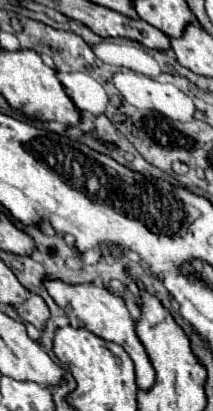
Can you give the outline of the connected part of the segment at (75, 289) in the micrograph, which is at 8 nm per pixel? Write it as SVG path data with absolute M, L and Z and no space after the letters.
M45 281L45 287L49 291L49 295L53 297L53 301L65 311L65 315L69 317L69 323L73 327L85 327L91 333L95 333L97 337L117 343L121 345L127 355L133 359L135 365L135 377L137 377L137 387L147 391L153 387L155 383L155 369L147 357L145 347L141 345L137 333L135 333L135 321L129 315L129 309L125 305L125 301L117 295L113 295L109 289L105 289L103 285L95 285L95 283L85 283L85 285L67 285L63 281Z

